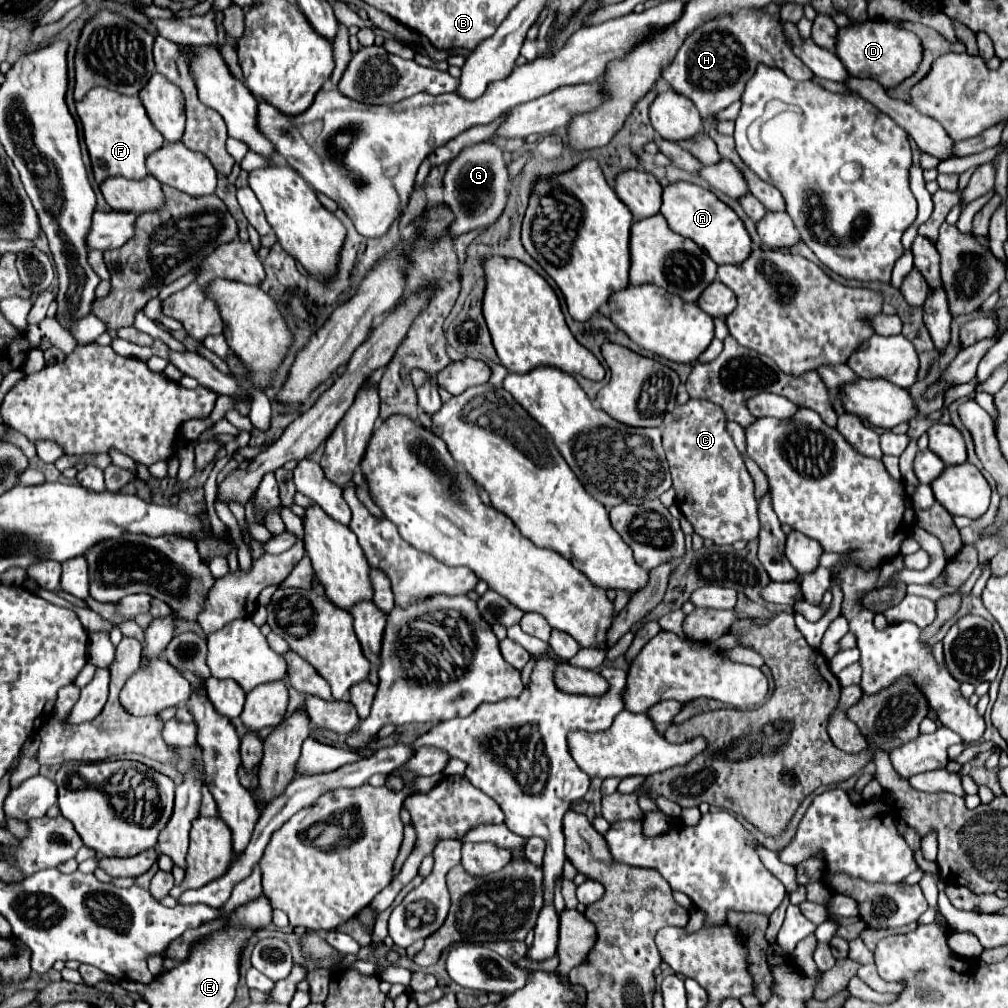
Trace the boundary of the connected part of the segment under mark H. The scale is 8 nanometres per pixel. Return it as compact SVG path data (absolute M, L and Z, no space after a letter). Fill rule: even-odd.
M762 10L730 14L700 26L700 30L686 38L674 62L662 70L662 78L666 78L678 94L686 94L706 120L740 100L744 86L758 64L780 68L794 80L814 78L812 70L792 54L780 30L780 22Z

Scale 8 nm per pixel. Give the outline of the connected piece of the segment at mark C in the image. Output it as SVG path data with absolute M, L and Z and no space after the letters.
M688 400L686 404L678 404L664 416L662 446L674 480L676 504L694 526L696 534L712 540L716 546L734 544L738 540L750 542L758 538L760 522L754 482L738 448L726 432L726 418L720 406L704 400Z

